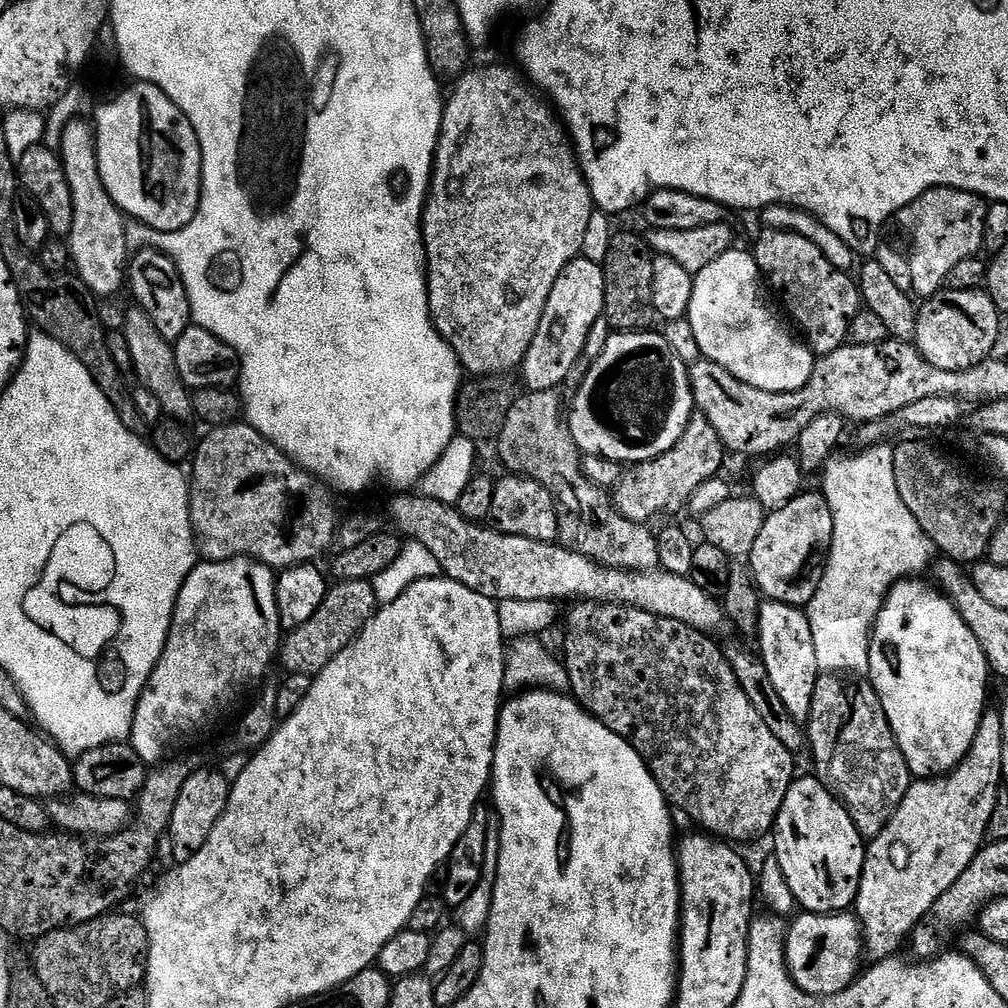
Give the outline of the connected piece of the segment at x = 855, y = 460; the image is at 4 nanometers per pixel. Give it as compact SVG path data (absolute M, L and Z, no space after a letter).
M881 442L865 447L857 456L848 456L838 461L836 481L832 484L830 496L832 512L836 515L832 551L828 553L824 570L815 585L812 605L807 605L806 611L812 624L821 673L845 674L860 672L872 664L872 634L888 593L900 581L919 577L920 571L924 567L925 571L933 563L934 545L904 493L900 491L896 454L891 443Z

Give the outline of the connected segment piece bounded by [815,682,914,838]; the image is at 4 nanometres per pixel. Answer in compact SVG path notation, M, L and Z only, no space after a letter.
M856 682L856 692L856 702L850 702L848 708L848 714L854 722L844 732L842 740L822 740L822 746L815 755L820 757L821 754L830 754L836 750L834 764L826 765L827 779L837 797L850 809L852 820L861 836L870 838L870 830L880 832L886 826L888 819L882 814L898 810L914 777L896 741L888 716L882 716L884 707L880 695L868 682Z

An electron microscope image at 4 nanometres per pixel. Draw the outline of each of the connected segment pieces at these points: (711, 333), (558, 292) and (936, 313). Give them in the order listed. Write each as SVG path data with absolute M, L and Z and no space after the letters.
M739 246L733 247L695 273L692 301L688 304L686 320L692 323L692 332L704 351L701 353L707 359L723 364L739 380L748 384L771 392L793 392L808 384L808 379L816 369L817 357L801 337L800 341L786 325L780 324L775 310L768 305L768 300L764 297L763 287L765 288L762 283L762 269L755 255L751 251L743 252Z
M581 254L571 260L558 274L554 290L546 302L538 334L530 342L530 350L524 356L522 373L532 392L551 392L559 389L559 384L571 374L592 336L592 327L605 315L606 294L608 293L608 273L605 265L591 260L588 254Z
M945 287L923 301L924 309L914 320L914 343L920 353L942 370L958 372L989 359L1000 340L1002 313L987 291Z

